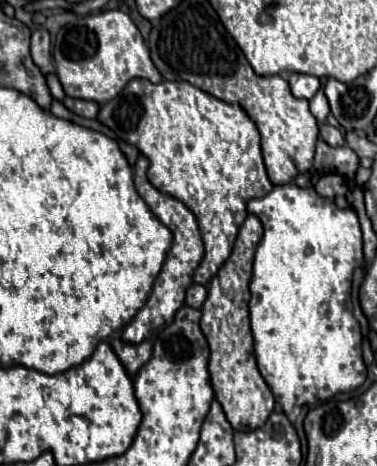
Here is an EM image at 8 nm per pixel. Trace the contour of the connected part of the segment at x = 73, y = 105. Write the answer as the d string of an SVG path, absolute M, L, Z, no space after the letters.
M70 96L64 98L64 106L70 108L72 112L80 114L80 116L86 116L86 118L96 118L98 112L100 112L100 106L92 100L74 100Z

